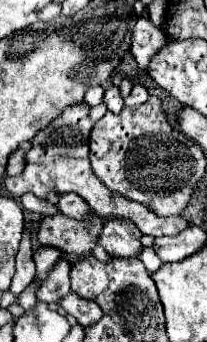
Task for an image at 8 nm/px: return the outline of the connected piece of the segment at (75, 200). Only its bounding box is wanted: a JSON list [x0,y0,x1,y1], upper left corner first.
[58,193,94,221]

